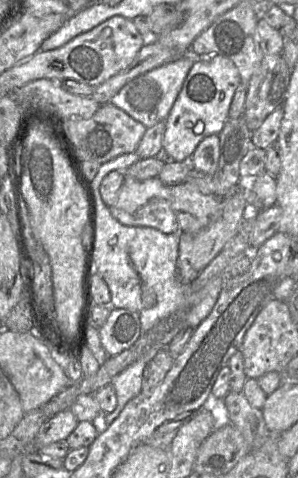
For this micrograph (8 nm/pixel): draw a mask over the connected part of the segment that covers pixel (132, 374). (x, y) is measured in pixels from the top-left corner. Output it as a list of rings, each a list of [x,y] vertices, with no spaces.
[[[155,343],[140,359],[128,366],[112,379],[111,385],[116,393],[117,405],[114,411],[110,413],[102,413],[102,417],[107,426],[109,426],[119,416],[125,405],[131,399],[141,393],[144,368],[155,357],[157,352],[161,348],[165,347],[167,346]]]

